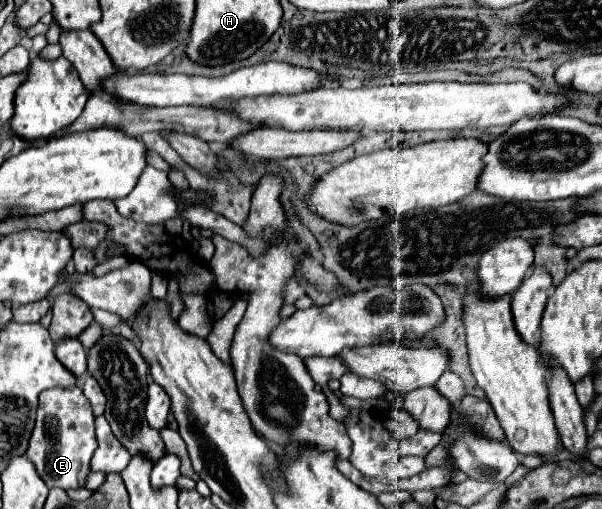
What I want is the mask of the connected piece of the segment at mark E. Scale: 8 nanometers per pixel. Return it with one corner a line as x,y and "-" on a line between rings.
79,386
51,388
41,392
37,422
29,440
27,458
35,464
37,474
49,488
83,488
91,474
91,456
95,452
95,416
91,404

